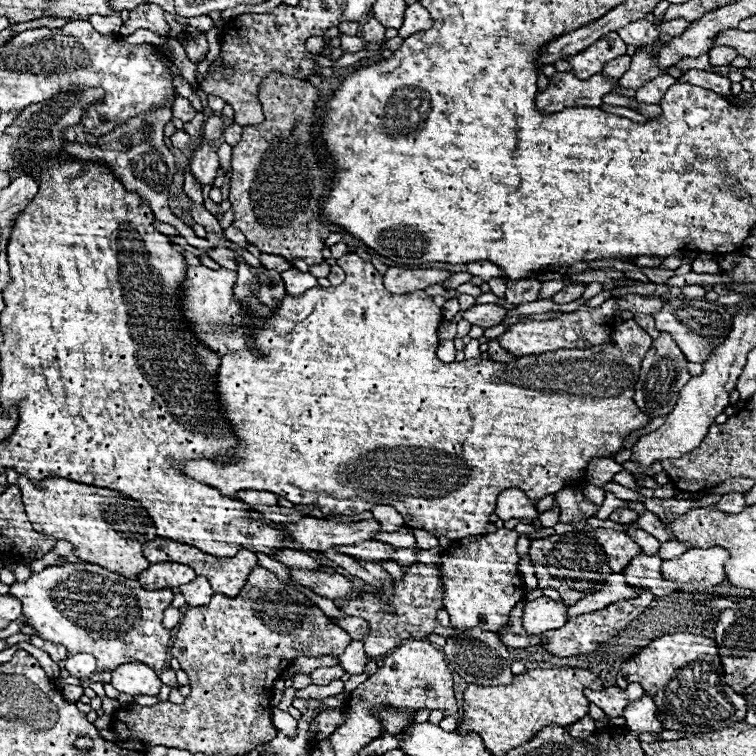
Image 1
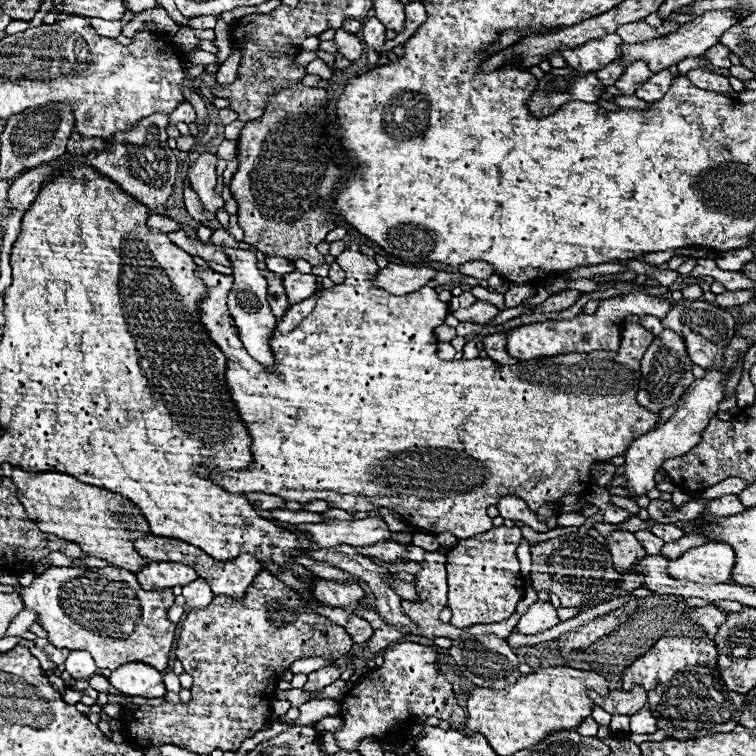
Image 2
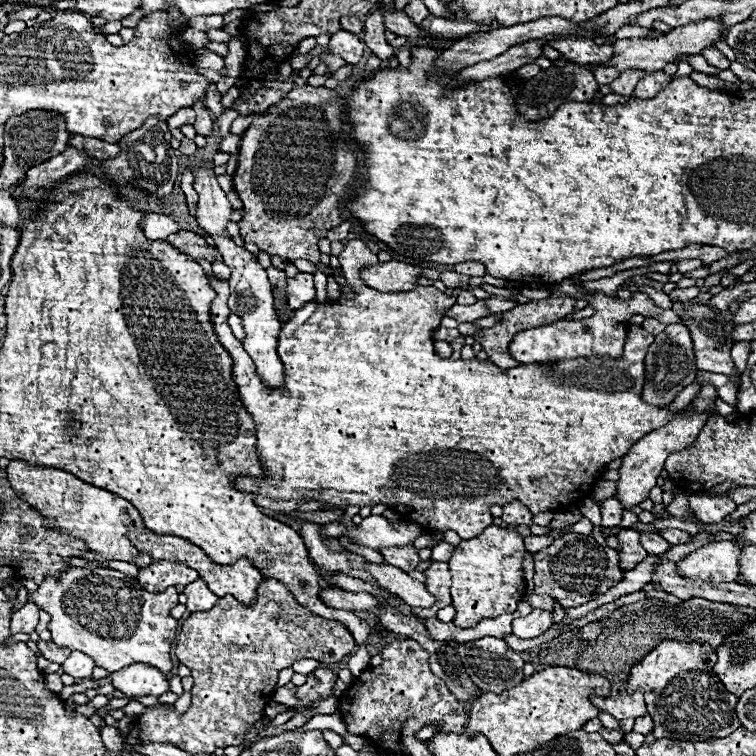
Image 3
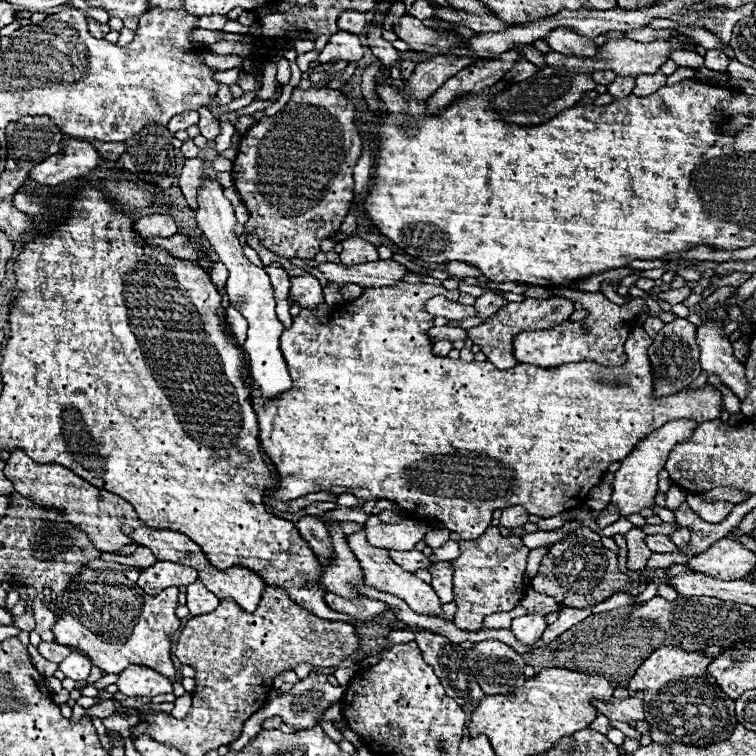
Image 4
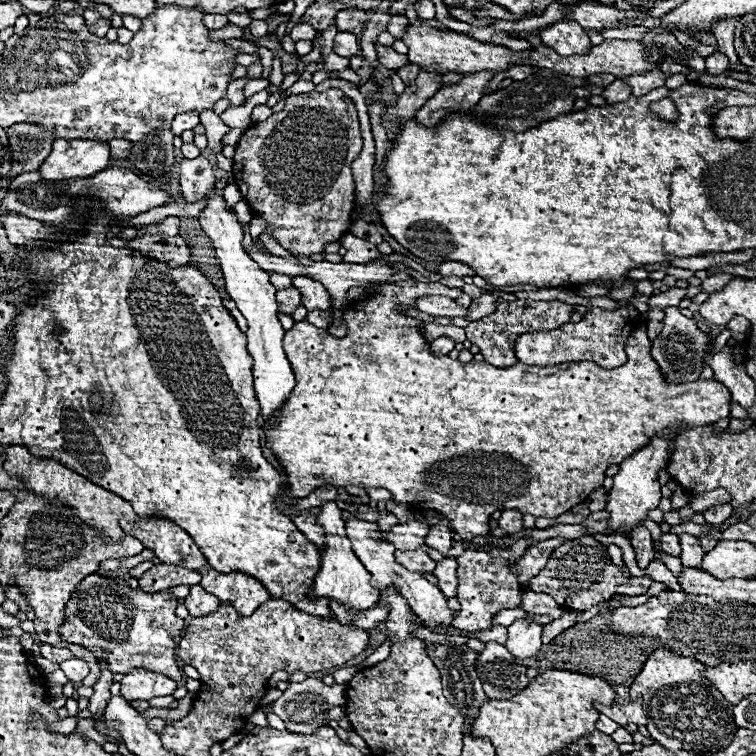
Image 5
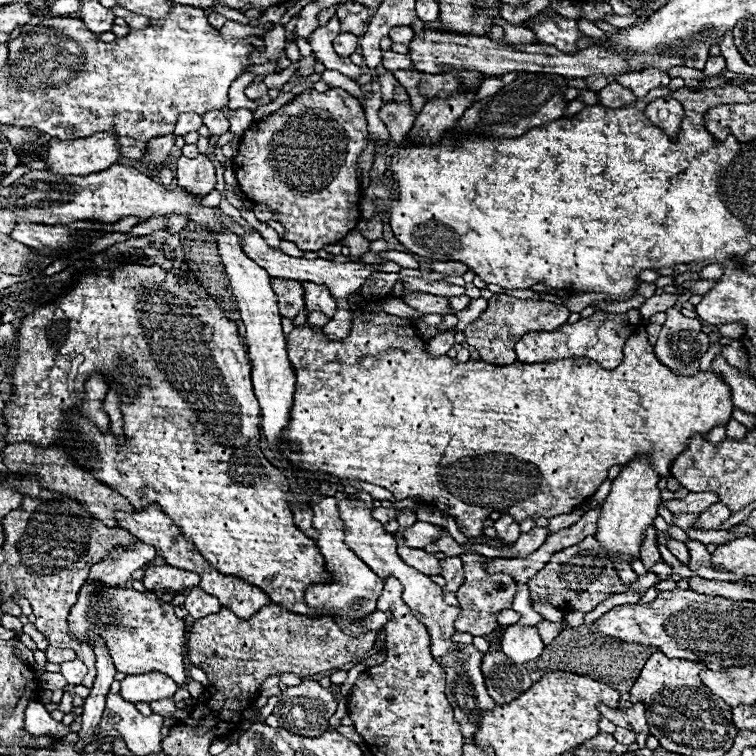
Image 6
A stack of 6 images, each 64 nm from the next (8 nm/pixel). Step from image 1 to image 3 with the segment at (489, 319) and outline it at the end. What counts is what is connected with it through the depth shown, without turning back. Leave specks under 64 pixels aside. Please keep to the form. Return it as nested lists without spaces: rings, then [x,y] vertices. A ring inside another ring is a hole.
[[[478,300],[478,302],[472,304],[472,306],[460,306],[460,304],[456,304],[456,306],[452,306],[452,308],[446,312],[446,316],[454,318],[454,320],[458,320],[458,322],[474,322],[474,320],[480,320],[480,318],[490,316],[490,312],[488,312],[486,304],[484,304],[482,300]]]

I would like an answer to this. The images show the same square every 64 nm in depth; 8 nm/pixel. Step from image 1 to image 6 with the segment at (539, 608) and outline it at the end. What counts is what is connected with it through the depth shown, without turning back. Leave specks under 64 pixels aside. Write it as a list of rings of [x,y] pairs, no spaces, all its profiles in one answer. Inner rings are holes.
[[[512,624],[504,630],[504,638],[500,642],[500,648],[512,662],[524,664],[524,662],[536,660],[542,654],[544,644],[540,640],[536,626]]]

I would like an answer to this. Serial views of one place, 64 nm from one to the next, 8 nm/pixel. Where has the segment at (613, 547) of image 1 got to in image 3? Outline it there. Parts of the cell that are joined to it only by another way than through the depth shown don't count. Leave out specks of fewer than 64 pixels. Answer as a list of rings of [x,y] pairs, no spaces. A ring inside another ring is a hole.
[[[620,530],[616,534],[616,538],[620,540],[618,560],[620,560],[620,568],[624,572],[632,570],[634,566],[638,566],[648,556],[648,552],[640,544],[640,534],[636,530]]]

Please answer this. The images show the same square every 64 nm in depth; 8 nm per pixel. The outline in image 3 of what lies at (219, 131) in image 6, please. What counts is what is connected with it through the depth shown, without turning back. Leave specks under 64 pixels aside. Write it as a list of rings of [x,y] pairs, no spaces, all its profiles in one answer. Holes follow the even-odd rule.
[[[198,102],[194,106],[196,110],[196,122],[194,122],[194,128],[200,136],[208,136],[212,132],[212,118],[210,118],[210,110],[204,106],[204,102]]]

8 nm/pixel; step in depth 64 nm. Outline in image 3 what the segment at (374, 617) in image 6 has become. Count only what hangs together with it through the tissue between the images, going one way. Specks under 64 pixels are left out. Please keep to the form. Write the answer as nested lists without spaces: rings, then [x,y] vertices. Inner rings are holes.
[[[334,586],[322,588],[322,592],[318,596],[330,608],[342,608],[342,610],[354,610],[354,612],[362,612],[362,610],[370,610],[374,606],[380,606],[380,602],[372,594],[348,592],[348,590],[334,588]]]

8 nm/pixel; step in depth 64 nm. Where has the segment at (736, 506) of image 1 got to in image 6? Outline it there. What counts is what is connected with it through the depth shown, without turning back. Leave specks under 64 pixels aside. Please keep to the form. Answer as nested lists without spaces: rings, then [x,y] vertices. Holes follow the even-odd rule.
[[[714,504],[706,512],[700,514],[700,518],[694,522],[694,526],[700,530],[718,530],[730,516],[732,516],[730,508],[726,508],[724,504]]]

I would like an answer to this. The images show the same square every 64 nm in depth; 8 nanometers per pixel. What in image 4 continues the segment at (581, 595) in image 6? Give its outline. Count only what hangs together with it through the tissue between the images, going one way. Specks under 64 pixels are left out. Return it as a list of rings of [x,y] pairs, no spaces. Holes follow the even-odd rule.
[[[568,536],[560,542],[556,542],[542,558],[538,574],[532,578],[532,590],[552,596],[560,606],[570,608],[584,608],[598,600],[608,598],[612,592],[628,592],[628,594],[640,594],[646,584],[642,582],[630,582],[630,576],[626,576],[618,568],[618,556],[604,548],[600,542],[588,540],[584,536]]]

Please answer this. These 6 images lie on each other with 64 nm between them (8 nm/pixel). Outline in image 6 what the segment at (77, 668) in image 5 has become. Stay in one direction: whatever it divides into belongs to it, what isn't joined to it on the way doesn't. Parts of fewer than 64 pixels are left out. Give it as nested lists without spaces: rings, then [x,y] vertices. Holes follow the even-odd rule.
[[[68,660],[68,662],[64,662],[62,664],[62,674],[64,674],[64,678],[68,680],[68,684],[70,686],[78,686],[80,682],[82,682],[82,678],[86,676],[86,666],[84,666],[84,662],[82,660]]]

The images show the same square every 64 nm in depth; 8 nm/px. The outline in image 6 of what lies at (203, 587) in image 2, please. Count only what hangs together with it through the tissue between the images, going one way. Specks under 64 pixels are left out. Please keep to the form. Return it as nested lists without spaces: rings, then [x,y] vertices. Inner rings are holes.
[[[192,588],[184,600],[184,608],[190,612],[192,618],[202,618],[220,610],[218,598],[202,592],[202,588]]]

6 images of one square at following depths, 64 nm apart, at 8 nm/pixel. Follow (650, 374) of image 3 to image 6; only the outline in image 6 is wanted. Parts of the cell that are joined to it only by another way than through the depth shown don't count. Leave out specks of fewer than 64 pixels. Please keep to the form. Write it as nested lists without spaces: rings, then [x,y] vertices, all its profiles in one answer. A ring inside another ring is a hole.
[[[668,308],[654,354],[662,364],[666,364],[666,368],[678,372],[680,376],[698,374],[698,362],[710,348],[710,338],[700,328],[700,320],[686,318],[680,314],[680,310]]]

